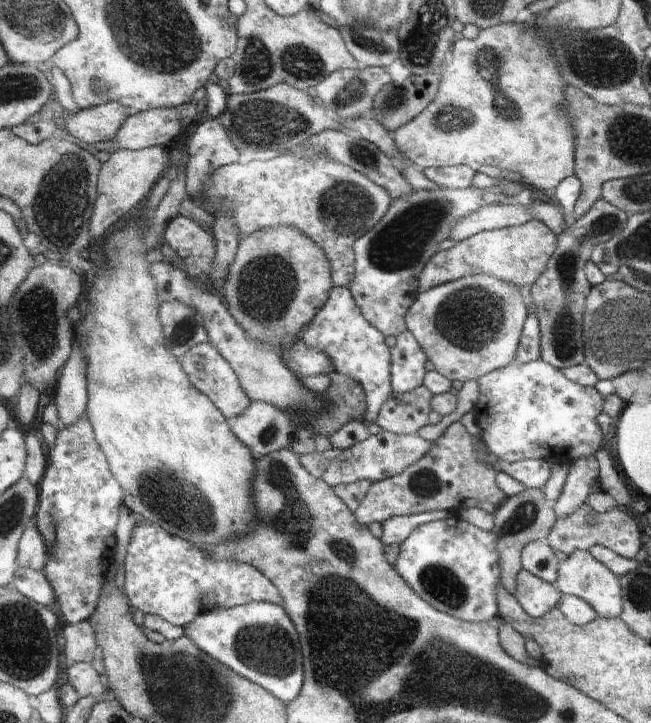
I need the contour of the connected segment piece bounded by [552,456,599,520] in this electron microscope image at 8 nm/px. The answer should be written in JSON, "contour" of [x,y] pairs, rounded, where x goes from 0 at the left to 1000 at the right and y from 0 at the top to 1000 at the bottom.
{"contour":[[[912,631],[888,633],[885,639],[874,640],[874,657],[863,683],[848,700],[857,719],[873,716],[900,694],[900,689],[909,680],[906,678],[909,667],[919,664],[919,656],[920,645]]]}

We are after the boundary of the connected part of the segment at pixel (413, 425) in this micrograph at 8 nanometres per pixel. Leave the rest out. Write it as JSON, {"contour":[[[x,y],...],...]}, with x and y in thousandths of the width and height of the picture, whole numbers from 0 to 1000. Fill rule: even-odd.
{"contour":[[[648,530],[633,542],[602,542],[587,559],[575,586],[602,600],[641,600],[642,595],[657,585],[657,573],[664,567],[661,553],[664,542]]]}

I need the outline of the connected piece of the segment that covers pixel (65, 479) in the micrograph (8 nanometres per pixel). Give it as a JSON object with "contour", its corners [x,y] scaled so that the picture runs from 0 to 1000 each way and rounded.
{"contour":[[[132,573],[89,599],[88,611],[74,625],[72,646],[58,676],[54,715],[74,763],[63,791],[74,799],[92,834],[97,858],[104,863],[137,859],[147,846],[163,797],[175,777],[175,737],[187,678],[175,658],[169,658],[166,636]]]}

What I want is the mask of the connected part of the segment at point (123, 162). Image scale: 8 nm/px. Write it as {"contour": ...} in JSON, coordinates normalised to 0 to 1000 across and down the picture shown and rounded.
{"contour":[[[233,202],[212,209],[198,206],[181,206],[169,219],[157,227],[155,245],[149,252],[149,275],[141,288],[138,303],[138,318],[146,329],[158,332],[163,328],[163,318],[175,313],[200,288],[215,282],[221,271],[227,271],[230,260],[261,232],[263,216],[258,205]]]}

